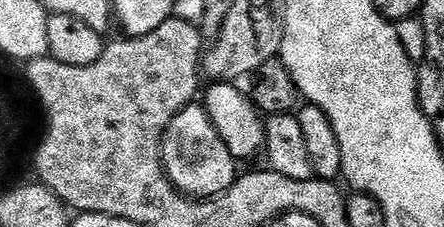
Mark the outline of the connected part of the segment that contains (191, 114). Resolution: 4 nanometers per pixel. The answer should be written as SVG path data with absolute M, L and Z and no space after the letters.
M197 102L171 118L171 126L167 126L161 140L161 165L177 191L194 198L216 198L228 192L239 176L238 161L227 150L223 138L219 138L219 130L215 130L207 110Z

